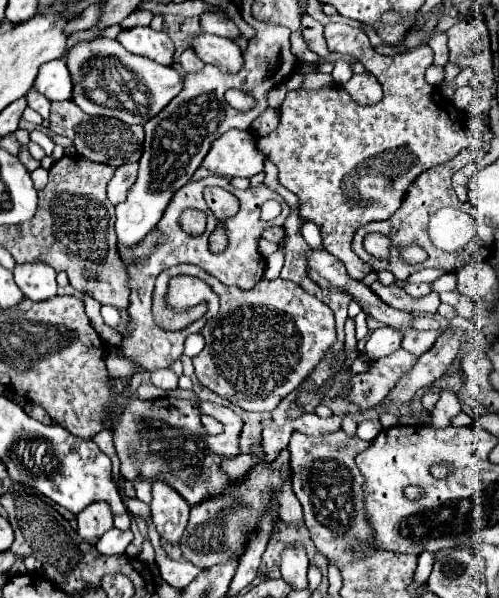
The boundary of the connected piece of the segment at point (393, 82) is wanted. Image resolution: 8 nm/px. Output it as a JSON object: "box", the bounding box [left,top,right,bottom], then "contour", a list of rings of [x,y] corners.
{"box":[258,23,470,281],"contour":[[[328,23],[324,27],[324,39],[330,51],[350,53],[360,59],[364,67],[370,67],[370,73],[378,79],[384,89],[384,97],[374,107],[360,107],[356,105],[350,95],[336,87],[326,87],[320,91],[306,91],[296,89],[288,91],[282,107],[280,107],[280,125],[274,133],[260,137],[258,147],[260,151],[272,159],[278,167],[278,183],[288,191],[300,197],[300,217],[316,223],[324,237],[324,247],[328,253],[338,257],[352,279],[362,281],[372,269],[352,251],[352,235],[360,225],[370,221],[384,221],[390,219],[396,209],[402,205],[404,193],[410,183],[426,169],[442,165],[450,161],[460,149],[470,145],[470,133],[464,127],[464,118],[460,109],[440,95],[440,91],[426,83],[424,74],[433,64],[434,53],[426,41],[420,45],[398,53],[398,55],[378,55],[366,33],[362,29],[354,29],[344,23]]]}

